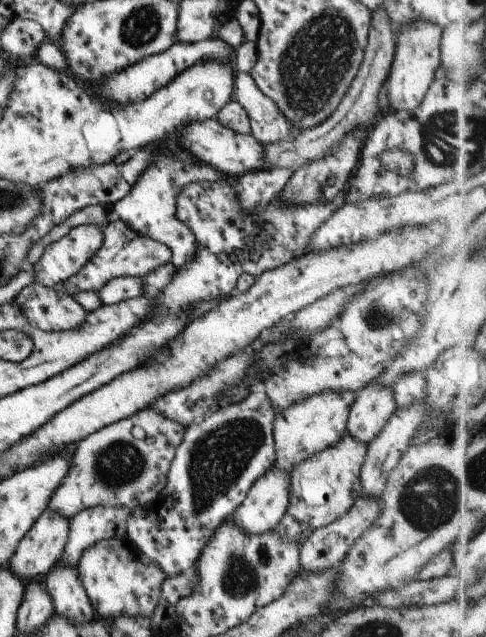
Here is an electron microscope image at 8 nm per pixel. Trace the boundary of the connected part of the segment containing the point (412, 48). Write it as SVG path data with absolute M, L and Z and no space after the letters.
M418 19L400 31L386 90L386 99L390 103L391 111L414 111L424 101L428 88L440 70L442 32L440 25L424 19Z

